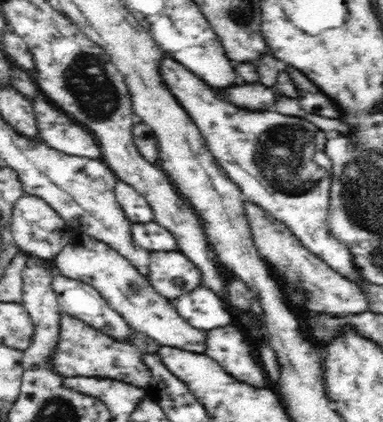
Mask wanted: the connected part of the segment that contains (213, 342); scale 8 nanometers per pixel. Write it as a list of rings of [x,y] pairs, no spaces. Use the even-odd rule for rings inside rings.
[[[232,323],[209,330],[206,333],[207,349],[204,353],[213,357],[238,381],[258,389],[269,387],[272,383],[267,381],[268,375],[263,373],[263,367],[259,367],[255,359],[251,359],[251,343],[247,343],[247,336]]]

